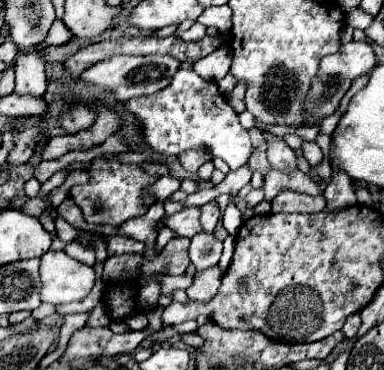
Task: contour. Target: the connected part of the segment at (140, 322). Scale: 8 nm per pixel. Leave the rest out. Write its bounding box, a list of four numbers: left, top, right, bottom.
[124,313,148,331]

